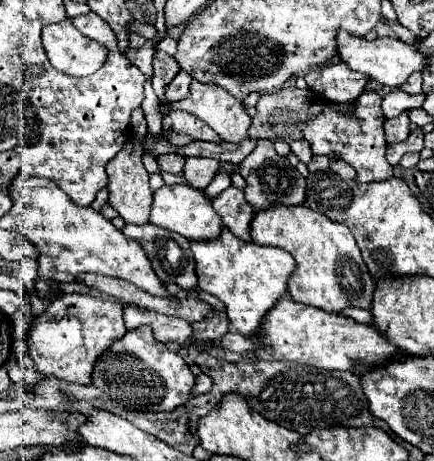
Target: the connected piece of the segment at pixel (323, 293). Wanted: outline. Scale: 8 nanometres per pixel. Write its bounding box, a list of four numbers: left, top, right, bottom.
[251,204,375,312]

